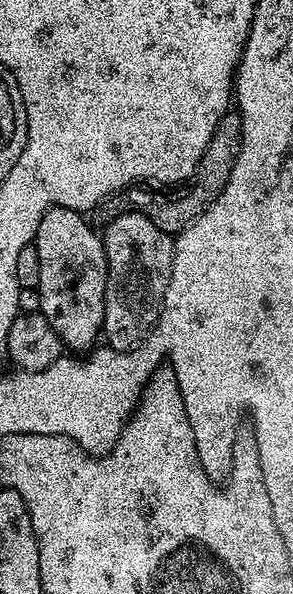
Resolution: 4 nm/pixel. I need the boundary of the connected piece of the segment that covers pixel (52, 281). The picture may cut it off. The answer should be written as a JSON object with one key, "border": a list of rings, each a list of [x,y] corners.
{"border":[[[56,205],[43,215],[35,238],[41,264],[36,287],[41,296],[40,312],[55,327],[62,346],[69,351],[92,350],[93,340],[102,336],[105,324],[105,288],[109,274],[105,243],[98,230],[81,217],[84,216],[76,209]]]}

